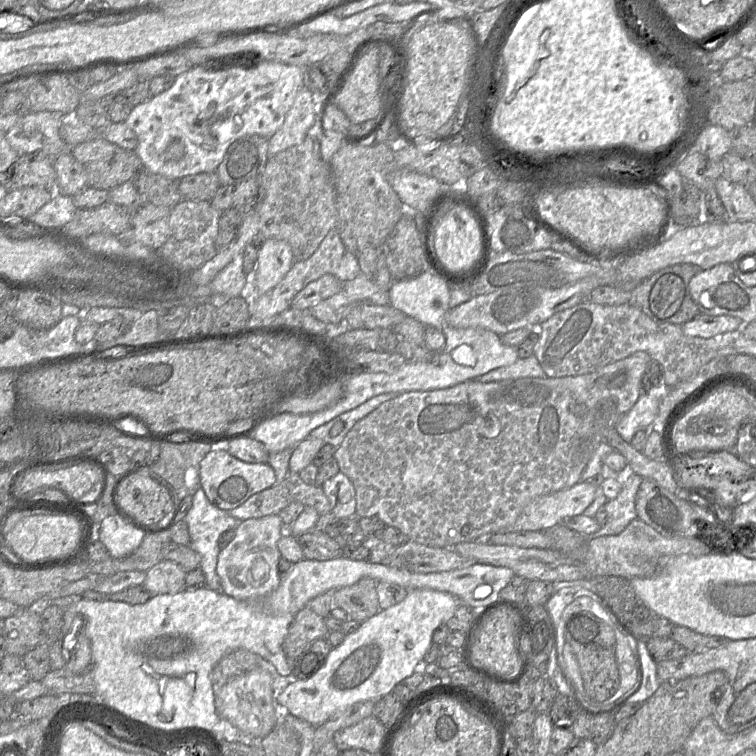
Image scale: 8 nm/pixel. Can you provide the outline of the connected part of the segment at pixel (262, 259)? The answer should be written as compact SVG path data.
M263 240L254 275L255 295L262 295L272 290L289 272L294 261L292 249L286 241Z

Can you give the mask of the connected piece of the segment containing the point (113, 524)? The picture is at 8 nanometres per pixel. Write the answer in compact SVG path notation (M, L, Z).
M119 512L106 517L99 525L98 540L107 548L112 558L123 558L133 553L142 543L145 533Z

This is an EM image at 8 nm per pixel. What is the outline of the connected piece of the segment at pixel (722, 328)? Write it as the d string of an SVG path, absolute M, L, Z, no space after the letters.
M699 314L694 319L681 325L686 336L711 338L715 335L741 330L745 324L729 315Z

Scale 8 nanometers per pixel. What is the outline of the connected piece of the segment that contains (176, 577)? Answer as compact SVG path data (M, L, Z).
M163 559L146 571L142 587L150 595L175 594L185 588L186 573L177 563Z

